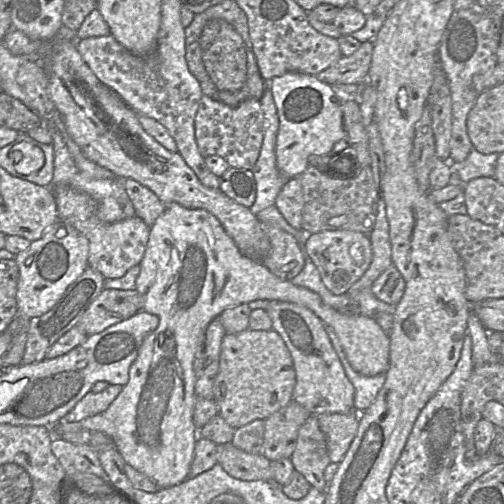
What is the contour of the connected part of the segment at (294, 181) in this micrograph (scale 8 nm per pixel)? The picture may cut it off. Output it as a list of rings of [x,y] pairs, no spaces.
[[[297,177],[288,179],[276,197],[276,207],[295,229],[302,229],[304,205],[302,186]]]

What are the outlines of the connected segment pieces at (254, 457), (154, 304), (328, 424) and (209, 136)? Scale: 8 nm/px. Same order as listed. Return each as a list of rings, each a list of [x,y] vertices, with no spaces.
[[[231,443],[217,445],[217,460],[232,477],[244,481],[273,481],[270,461],[261,454],[249,454]]]
[[[178,203],[166,204],[164,212],[156,219],[156,221],[150,227],[149,240],[147,243],[144,256],[140,262],[140,273],[136,279],[136,290],[143,298],[143,311],[157,315],[159,318],[159,324],[157,328],[150,332],[143,340],[139,348],[138,355],[130,367],[128,383],[123,387],[121,393],[104,412],[85,418],[78,422],[60,421],[58,424],[54,426],[54,428],[52,428],[52,432],[54,436],[59,436],[64,433],[77,432],[82,430],[99,431],[106,434],[113,440],[115,448],[121,454],[126,464],[132,466],[134,469],[153,480],[161,489],[170,488],[172,486],[181,484],[184,480],[187,479],[190,473],[190,467],[194,457],[195,445],[199,438],[198,428],[194,423],[193,419],[194,405],[197,399],[195,393],[195,384],[198,378],[197,358],[199,357],[199,353],[202,350],[205,339],[205,333],[208,325],[213,319],[219,317],[221,313],[227,308],[235,307],[240,304],[249,304],[250,302],[255,300],[277,300],[304,306],[310,309],[312,312],[314,312],[321,319],[321,321],[325,324],[326,327],[331,327],[334,330],[341,342],[341,345],[350,365],[356,372],[363,376],[371,377],[379,375],[381,373],[386,373],[389,367],[389,334],[386,333],[379,326],[379,324],[376,322],[374,318],[355,314],[342,313],[334,309],[333,307],[325,304],[317,293],[307,288],[296,286],[291,281],[279,279],[277,276],[272,274],[262,264],[261,261],[257,259],[250,259],[243,255],[235,245],[233,239],[226,233],[219,220],[210,212],[204,209],[188,209]]]
[[[325,413],[318,416],[318,422],[326,437],[330,461],[339,464],[357,435],[360,413]]]
[[[202,95],[195,117],[195,139],[203,157],[217,155],[231,168],[254,168],[263,142],[263,112],[260,101],[248,99],[237,106],[229,106]]]

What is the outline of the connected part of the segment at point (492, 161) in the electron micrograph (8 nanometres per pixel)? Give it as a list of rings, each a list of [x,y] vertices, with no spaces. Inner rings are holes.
[[[474,148],[462,162],[449,161],[452,173],[456,173],[462,183],[466,185],[479,177],[493,177],[495,166],[500,154],[482,154]]]

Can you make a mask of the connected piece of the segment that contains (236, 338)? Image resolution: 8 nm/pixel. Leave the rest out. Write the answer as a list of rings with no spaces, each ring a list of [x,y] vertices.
[[[246,329],[226,334],[220,349],[219,371],[214,381],[218,415],[237,429],[255,420],[265,420],[293,400],[296,375],[293,361],[281,336],[273,329]]]

